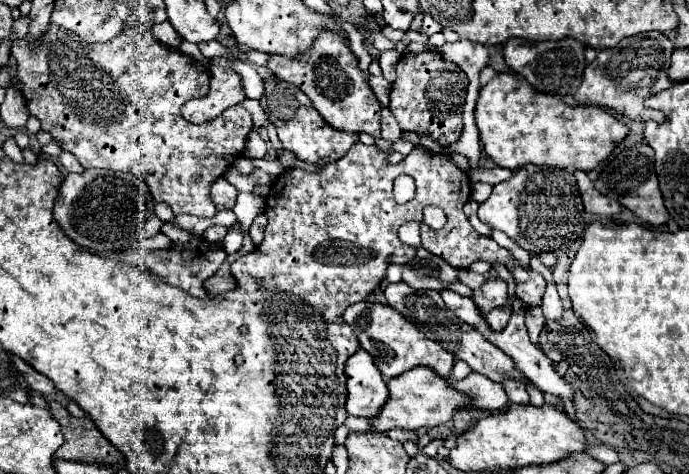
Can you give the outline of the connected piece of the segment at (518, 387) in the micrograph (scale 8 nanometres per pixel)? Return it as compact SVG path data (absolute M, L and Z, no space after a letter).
M505 377L505 381L501 385L507 391L511 403L525 403L525 405L529 403L529 393L521 381L513 381L511 377Z

